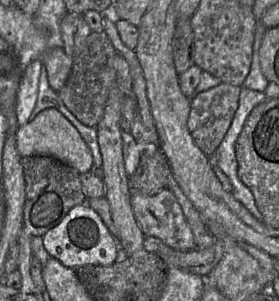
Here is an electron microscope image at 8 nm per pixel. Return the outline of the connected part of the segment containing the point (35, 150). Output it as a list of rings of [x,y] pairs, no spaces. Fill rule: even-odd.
[[[47,108],[16,130],[16,145],[21,157],[50,156],[74,168],[80,174],[90,172],[93,158],[76,128],[55,108]]]

